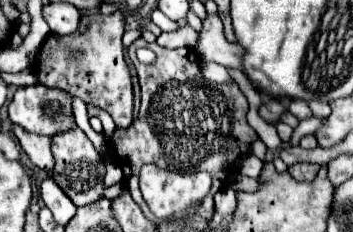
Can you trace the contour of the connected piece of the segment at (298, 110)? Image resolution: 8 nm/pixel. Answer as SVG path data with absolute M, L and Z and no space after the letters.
M292 101L292 103L288 105L288 111L290 111L294 117L298 117L300 121L312 117L312 109L308 107L306 101Z

